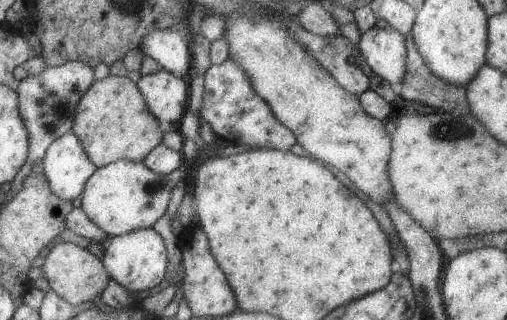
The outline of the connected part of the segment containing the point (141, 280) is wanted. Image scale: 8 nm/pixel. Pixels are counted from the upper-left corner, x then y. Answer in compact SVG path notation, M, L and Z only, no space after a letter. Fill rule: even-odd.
M153 227L111 237L101 260L114 281L123 285L129 292L136 293L148 291L164 280L169 265L164 240Z

